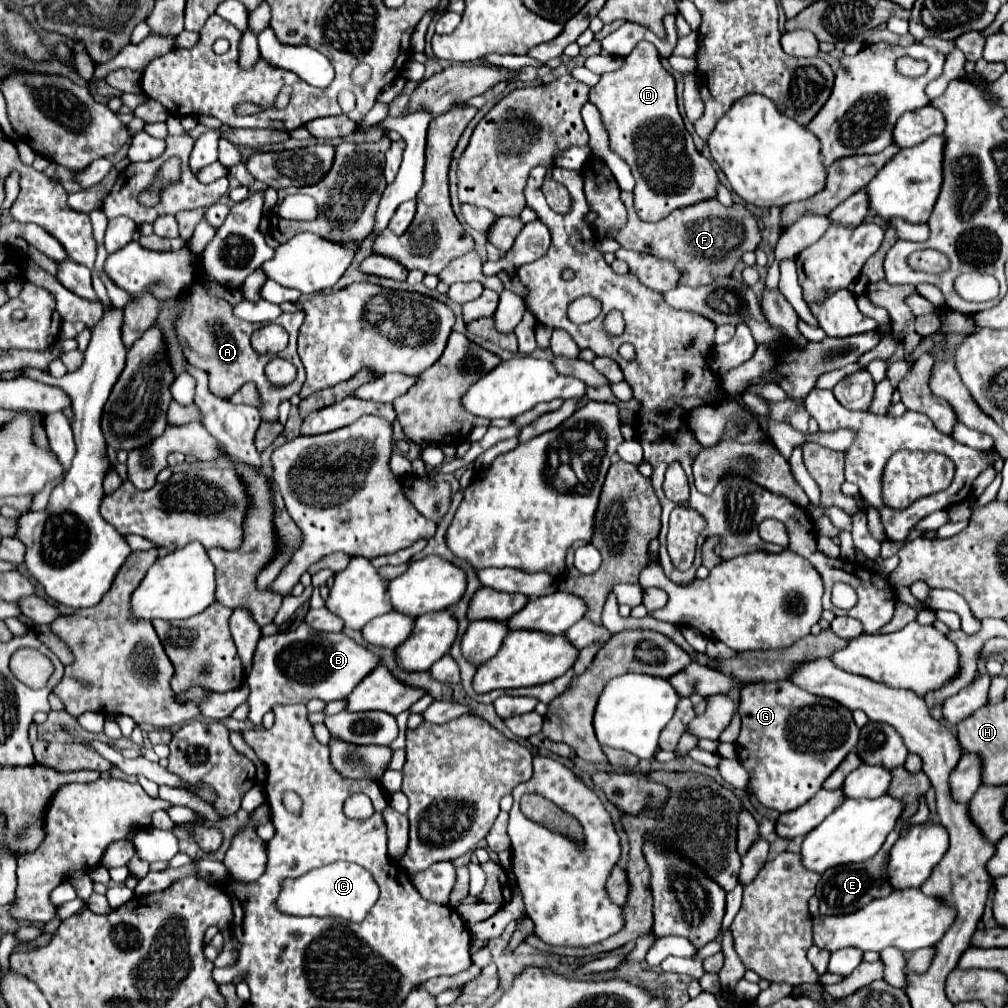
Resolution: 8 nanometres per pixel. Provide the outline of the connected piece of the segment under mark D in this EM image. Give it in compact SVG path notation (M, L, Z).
M641 41L633 53L625 57L625 63L621 69L601 75L601 81L591 89L589 101L599 109L603 125L609 133L609 147L613 153L617 153L621 159L627 161L627 165L633 171L633 177L637 181L633 195L635 195L635 211L643 221L659 221L667 217L671 211L695 205L699 201L715 199L717 197L717 173L709 159L705 159L693 145L691 135L687 133L683 119L677 109L675 101L675 79L663 69L659 53L655 45L649 41Z

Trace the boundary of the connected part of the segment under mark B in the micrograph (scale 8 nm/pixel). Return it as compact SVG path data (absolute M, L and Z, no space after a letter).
M301 623L291 633L261 637L255 651L253 669L246 677L249 683L249 721L263 727L261 719L275 703L307 703L321 699L325 703L345 699L355 685L377 667L379 659L365 647L359 647L343 633L317 633Z

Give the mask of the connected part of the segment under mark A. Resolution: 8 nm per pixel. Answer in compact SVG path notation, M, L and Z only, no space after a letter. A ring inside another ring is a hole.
M199 273L197 281L193 283L193 289L189 289L189 293L183 295L183 313L181 313L181 319L177 321L177 335L179 335L179 341L181 341L183 349L185 349L185 357L193 367L199 367L199 369L207 371L209 391L215 397L227 399L243 383L255 381L259 385L259 393L261 393L261 401L263 401L263 407L259 409L261 419L275 421L279 417L279 413L277 413L279 403L283 399L289 399L293 393L299 393L299 389L301 389L301 385L305 381L305 371L303 371L301 359L297 355L297 333L299 333L299 327L301 327L301 323L305 319L305 313L303 311L283 313L283 317L281 317L283 321L281 319L275 321L279 325L283 323L281 327L285 327L285 331L289 333L289 345L283 349L281 357L291 361L297 367L297 377L289 385L277 387L265 375L265 367L275 355L261 355L251 347L251 335L253 335L253 329L259 329L259 323L247 323L247 321L241 321L241 319L233 317L231 305L227 301L207 295L207 291L205 291L207 281L211 281L211 277L205 277L205 275Z

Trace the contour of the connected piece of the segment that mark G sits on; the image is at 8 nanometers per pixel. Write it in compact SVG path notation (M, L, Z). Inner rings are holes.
M761 681L749 683L741 689L741 733L735 741L737 759L749 773L747 795L755 795L757 801L779 813L789 813L807 803L823 785L823 781L837 769L837 765L851 753L859 739L859 727L853 721L849 709L833 699L817 697L805 689L795 687L791 681Z

